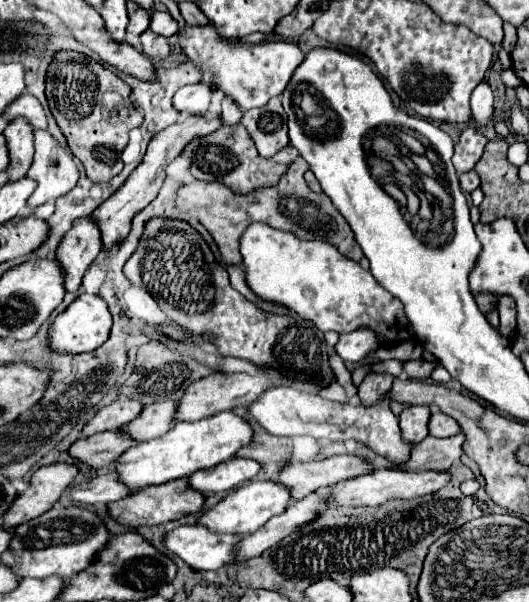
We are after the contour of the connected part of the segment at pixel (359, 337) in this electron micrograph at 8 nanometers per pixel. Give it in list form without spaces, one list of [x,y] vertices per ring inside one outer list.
[[[357,328],[349,334],[343,334],[335,346],[335,352],[345,362],[363,362],[371,352],[381,348],[381,336],[371,328]]]

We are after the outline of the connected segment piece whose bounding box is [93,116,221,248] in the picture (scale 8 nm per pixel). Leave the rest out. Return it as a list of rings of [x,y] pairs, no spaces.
[[[187,116],[183,118],[181,122],[177,124],[171,124],[169,128],[157,132],[149,146],[147,146],[147,152],[141,160],[141,164],[129,174],[129,178],[125,180],[125,184],[115,192],[115,196],[107,198],[95,212],[95,220],[99,224],[99,230],[101,230],[101,236],[103,236],[103,248],[111,248],[113,244],[121,244],[123,238],[127,236],[129,228],[131,228],[131,216],[135,216],[135,212],[139,212],[141,208],[145,208],[161,190],[163,186],[163,180],[165,180],[165,168],[179,156],[183,154],[185,146],[199,138],[199,136],[207,136],[211,132],[215,132],[217,128],[221,126],[221,120],[211,120],[207,122],[203,116]]]

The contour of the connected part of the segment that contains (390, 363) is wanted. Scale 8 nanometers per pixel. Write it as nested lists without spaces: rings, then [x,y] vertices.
[[[383,360],[383,362],[375,362],[371,366],[371,372],[389,372],[393,376],[401,376],[403,372],[403,362],[401,360]]]

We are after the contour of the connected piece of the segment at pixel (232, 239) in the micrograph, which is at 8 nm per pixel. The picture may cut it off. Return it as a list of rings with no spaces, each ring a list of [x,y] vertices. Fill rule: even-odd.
[[[303,158],[295,160],[295,164],[281,176],[281,182],[277,186],[259,188],[245,196],[235,194],[233,190],[229,190],[227,186],[223,186],[219,182],[195,180],[179,190],[177,206],[179,206],[179,210],[189,210],[189,206],[197,206],[199,222],[215,238],[225,264],[241,266],[243,256],[239,252],[239,238],[245,232],[245,228],[253,222],[263,222],[263,224],[271,224],[273,228],[279,228],[279,230],[289,230],[299,240],[325,240],[325,242],[333,244],[343,256],[351,258],[353,262],[359,262],[363,258],[363,252],[361,252],[359,244],[355,242],[347,220],[333,206],[333,202],[329,200],[327,194],[315,194],[307,186],[307,182],[303,180],[301,166],[305,166]]]

